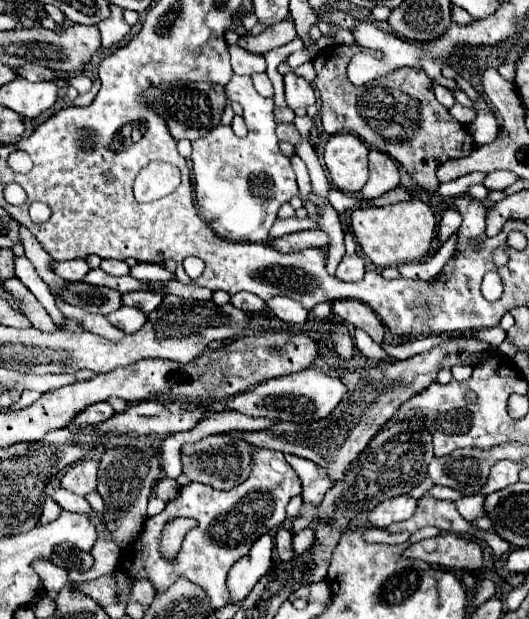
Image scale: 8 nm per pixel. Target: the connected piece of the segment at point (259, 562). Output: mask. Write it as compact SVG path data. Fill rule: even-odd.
M262 535L250 549L248 555L238 559L226 579L226 587L230 591L230 603L240 603L252 587L266 575L272 567L272 537Z

